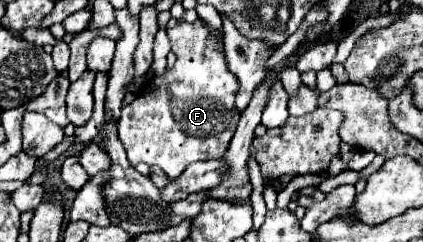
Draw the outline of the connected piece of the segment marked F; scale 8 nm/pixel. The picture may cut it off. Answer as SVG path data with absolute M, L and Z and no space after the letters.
M197 19L195 23L179 23L177 27L167 29L167 37L173 43L173 53L177 55L177 61L161 77L155 77L147 85L147 89L137 95L133 103L123 107L119 139L133 167L137 163L157 165L165 171L169 179L177 179L185 171L185 167L195 161L209 161L223 157L241 113L235 107L237 79L233 77L233 73L229 73L225 53L221 47L221 33L209 29L203 19Z

